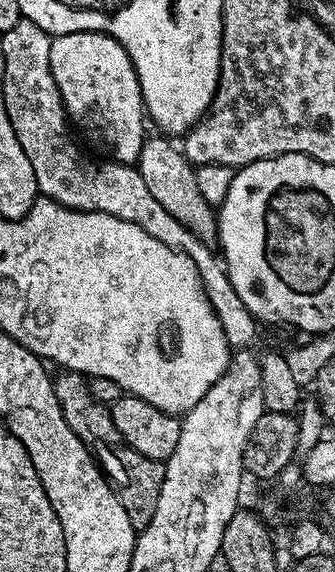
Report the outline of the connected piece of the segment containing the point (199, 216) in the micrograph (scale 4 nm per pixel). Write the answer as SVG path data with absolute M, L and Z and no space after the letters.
M156 133L153 139L152 136L145 138L138 160L140 176L142 181L146 181L146 189L150 189L150 194L162 204L162 209L166 209L166 213L170 213L178 222L186 225L186 229L190 229L194 237L211 244L218 235L217 212L213 204L207 203L198 193L198 181L193 164L188 162L183 150L172 143L175 142L171 138L160 133Z

